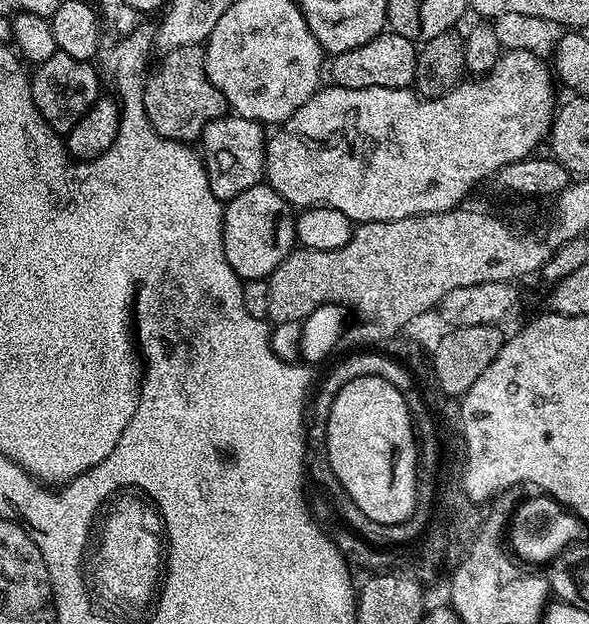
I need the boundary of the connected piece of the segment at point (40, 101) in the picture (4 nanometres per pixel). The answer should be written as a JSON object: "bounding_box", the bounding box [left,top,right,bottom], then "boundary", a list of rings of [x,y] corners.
{"bounding_box":[30,52,101,136],"boundary":[[[56,52],[53,56],[49,56],[49,60],[38,63],[30,71],[33,104],[56,134],[60,136],[70,134],[71,129],[101,96],[99,74],[93,67],[91,62],[73,60],[73,56]]]}

